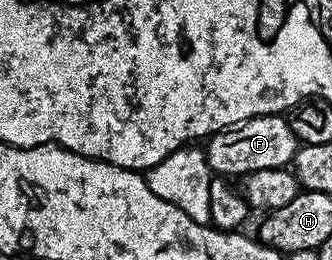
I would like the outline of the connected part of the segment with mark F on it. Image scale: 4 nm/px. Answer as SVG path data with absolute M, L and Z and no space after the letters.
M277 114L255 116L232 128L223 128L220 132L212 133L207 137L204 153L215 175L243 178L249 172L289 167L293 163L297 149L298 141L294 130L290 130L283 115Z

